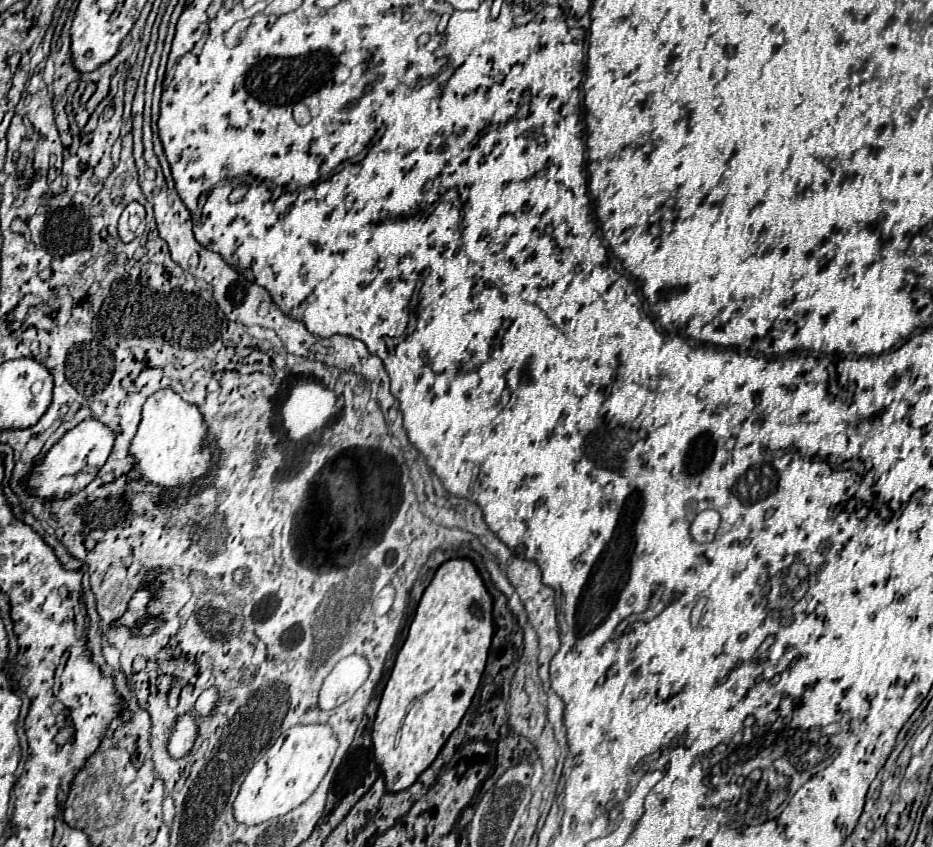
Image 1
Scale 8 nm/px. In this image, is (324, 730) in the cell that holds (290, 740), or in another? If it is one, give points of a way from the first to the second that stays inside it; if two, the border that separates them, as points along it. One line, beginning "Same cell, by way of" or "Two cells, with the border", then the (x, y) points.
Same cell, by way of (307, 732)

